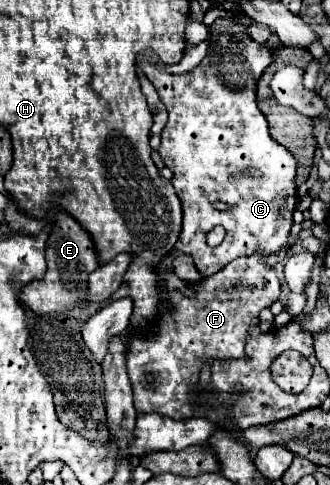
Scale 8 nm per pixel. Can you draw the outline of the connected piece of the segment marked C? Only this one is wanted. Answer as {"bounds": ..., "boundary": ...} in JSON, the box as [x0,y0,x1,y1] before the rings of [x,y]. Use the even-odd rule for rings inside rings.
{"bounds":[137,18,297,276],"boundary":[[[233,18],[217,20],[211,30],[213,42],[207,56],[197,68],[187,74],[163,74],[157,70],[155,64],[143,62],[143,58],[157,58],[153,52],[143,52],[137,58],[137,64],[143,68],[149,82],[155,86],[159,100],[167,106],[169,112],[169,120],[161,132],[159,154],[163,164],[173,170],[171,184],[183,204],[183,230],[179,234],[175,250],[189,254],[195,262],[195,268],[203,276],[219,272],[231,260],[241,256],[251,256],[255,252],[263,252],[263,256],[277,254],[283,246],[287,246],[287,238],[293,226],[293,212],[297,208],[297,188],[293,180],[297,162],[287,148],[283,148],[269,136],[267,120],[255,102],[257,80],[261,78],[263,70],[273,62],[271,52],[267,46],[251,40],[245,26],[233,24]],[[215,200],[225,202],[229,210],[215,210]],[[217,224],[225,228],[227,236],[221,246],[207,248],[205,234]]]}

